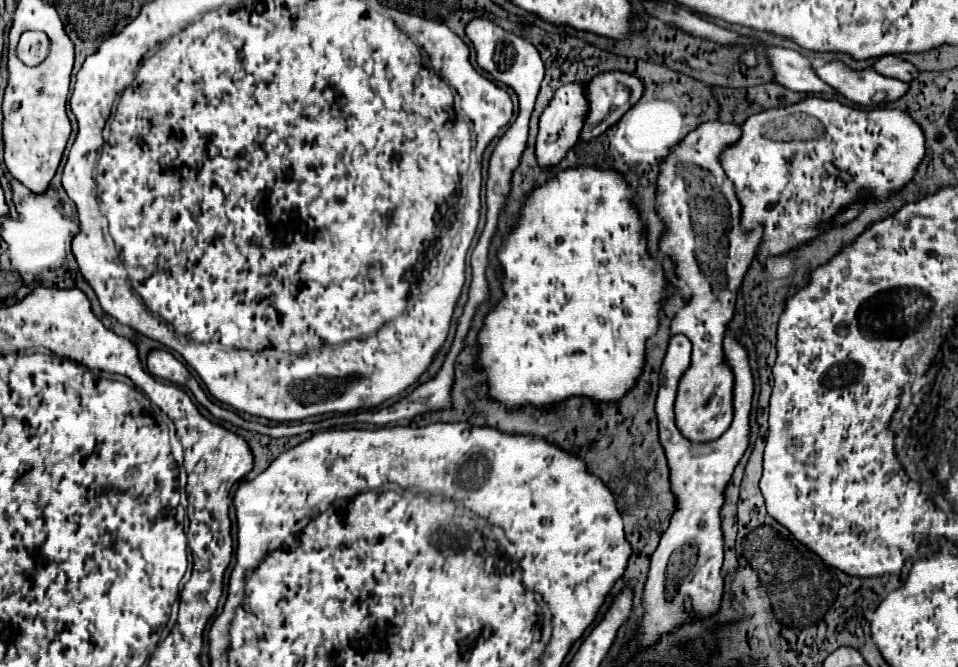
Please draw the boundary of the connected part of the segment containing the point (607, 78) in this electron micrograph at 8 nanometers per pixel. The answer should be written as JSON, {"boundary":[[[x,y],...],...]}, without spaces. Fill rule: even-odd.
{"boundary":[[[604,72],[594,76],[588,84],[586,84],[586,100],[588,100],[588,114],[584,118],[584,126],[582,132],[578,136],[578,140],[588,142],[598,138],[604,130],[608,130],[610,126],[614,126],[642,96],[642,84],[636,76],[624,74],[624,72]]]}

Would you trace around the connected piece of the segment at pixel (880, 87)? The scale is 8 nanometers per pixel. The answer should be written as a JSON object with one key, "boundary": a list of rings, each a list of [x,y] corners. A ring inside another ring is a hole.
{"boundary":[[[840,60],[826,62],[814,72],[838,94],[860,106],[874,106],[874,94],[878,92],[884,92],[884,100],[898,100],[898,96],[906,94],[906,82],[886,78],[874,70],[852,70]]]}

